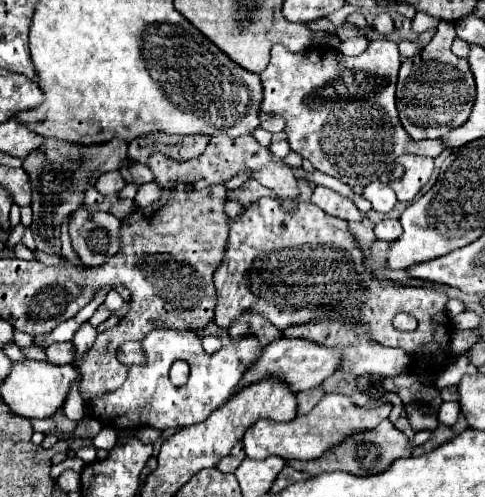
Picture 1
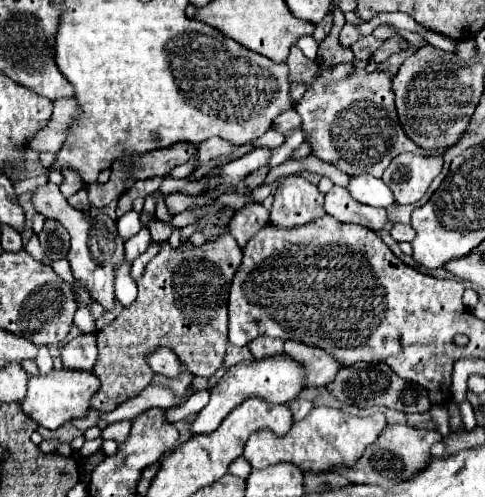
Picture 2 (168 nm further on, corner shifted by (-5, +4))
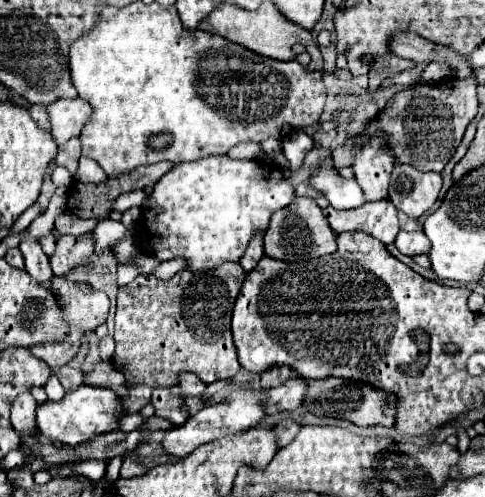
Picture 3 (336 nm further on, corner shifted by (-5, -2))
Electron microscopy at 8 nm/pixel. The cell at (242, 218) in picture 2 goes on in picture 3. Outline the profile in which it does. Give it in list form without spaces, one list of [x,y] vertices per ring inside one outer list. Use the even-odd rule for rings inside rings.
[[[257,233],[255,239],[253,239],[253,243],[249,243],[249,247],[247,247],[247,251],[245,251],[243,259],[241,259],[243,271],[245,273],[253,271],[257,267],[257,263],[259,263],[261,257],[263,257],[263,233]]]

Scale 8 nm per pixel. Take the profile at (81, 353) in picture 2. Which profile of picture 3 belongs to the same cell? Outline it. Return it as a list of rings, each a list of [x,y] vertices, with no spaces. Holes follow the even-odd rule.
[[[99,363],[95,365],[95,369],[85,375],[85,383],[87,385],[95,385],[95,387],[107,387],[107,389],[113,389],[119,397],[129,397],[129,391],[127,391],[127,381],[125,377],[121,375],[121,371],[117,371],[113,365],[109,363]]]

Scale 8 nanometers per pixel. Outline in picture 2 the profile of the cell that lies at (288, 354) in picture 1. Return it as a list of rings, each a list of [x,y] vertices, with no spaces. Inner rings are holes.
[[[273,355],[265,359],[253,359],[253,361],[241,361],[227,369],[227,373],[219,379],[219,383],[211,389],[211,401],[201,409],[197,419],[191,423],[193,433],[211,433],[215,431],[221,421],[245,399],[249,397],[261,397],[271,403],[289,403],[293,401],[305,387],[307,369],[301,361],[289,357],[289,355]]]

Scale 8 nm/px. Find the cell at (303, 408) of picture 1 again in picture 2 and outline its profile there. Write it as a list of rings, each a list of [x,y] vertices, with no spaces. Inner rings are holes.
[[[293,399],[289,403],[289,407],[293,411],[293,419],[299,421],[299,419],[303,419],[313,409],[313,401],[309,401],[309,399]]]

